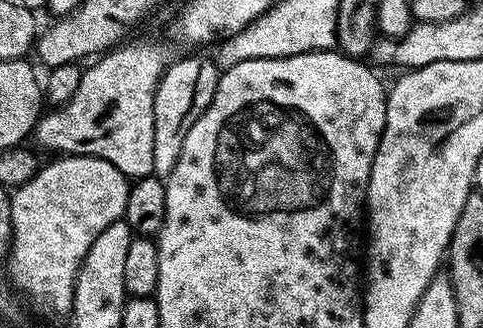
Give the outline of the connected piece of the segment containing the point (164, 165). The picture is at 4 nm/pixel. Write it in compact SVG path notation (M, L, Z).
M177 60L174 64L172 61L161 73L155 90L154 177L167 178L175 170L175 162L179 162L179 154L183 154L183 142L187 142L191 126L195 126L203 110L207 110L211 98L215 98L219 68L210 60Z

